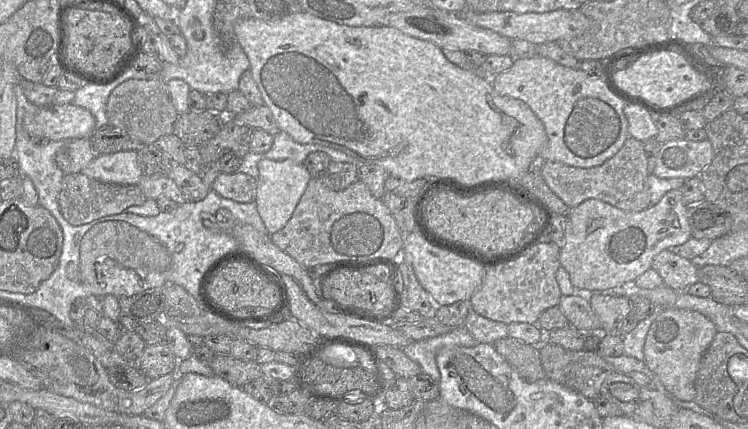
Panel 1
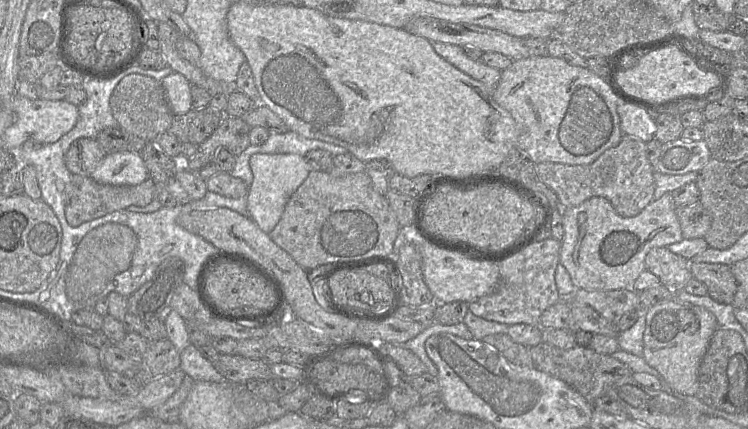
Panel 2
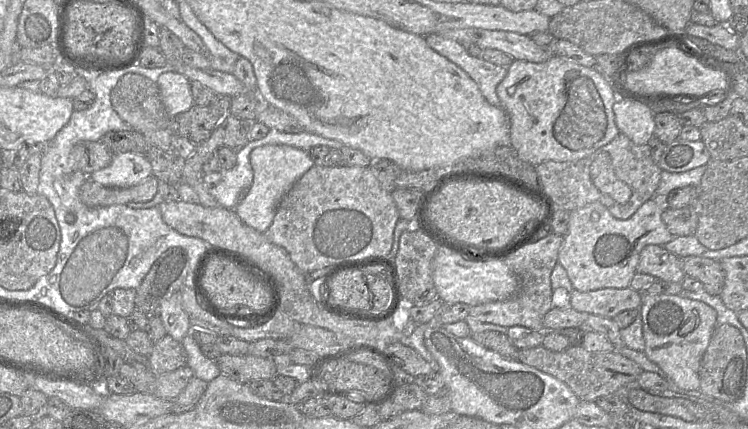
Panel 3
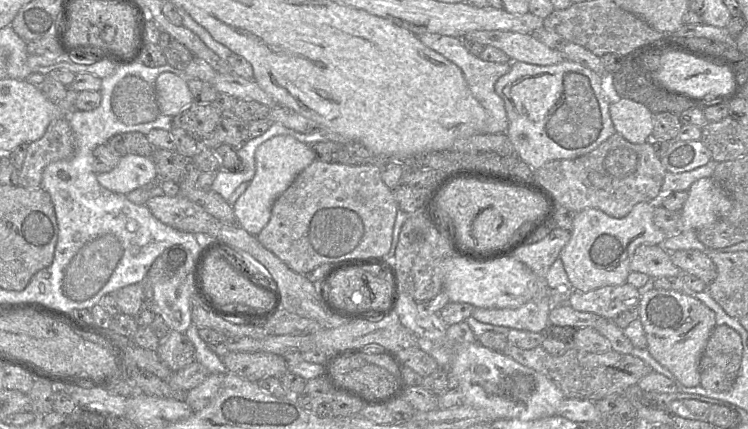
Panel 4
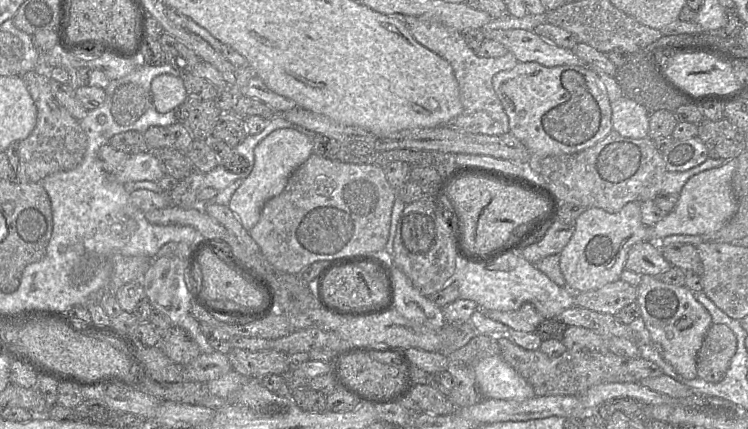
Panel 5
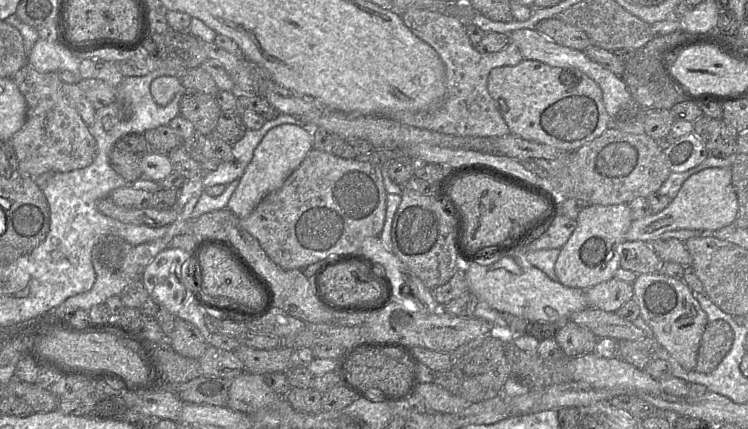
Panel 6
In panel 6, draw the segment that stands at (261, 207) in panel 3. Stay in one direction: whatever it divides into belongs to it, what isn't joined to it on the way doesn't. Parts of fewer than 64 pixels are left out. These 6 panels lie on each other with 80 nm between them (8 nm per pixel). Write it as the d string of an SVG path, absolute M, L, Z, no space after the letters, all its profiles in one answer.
M282 124L269 130L254 150L253 158L239 179L227 209L238 218L248 217L268 194L279 190L312 150L312 133L293 124Z

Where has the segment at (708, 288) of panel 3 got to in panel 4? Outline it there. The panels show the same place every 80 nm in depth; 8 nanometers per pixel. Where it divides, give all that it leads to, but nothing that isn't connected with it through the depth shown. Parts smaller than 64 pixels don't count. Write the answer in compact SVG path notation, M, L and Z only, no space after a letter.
M695 249L677 250L671 252L670 257L673 264L680 269L681 273L696 276L707 286L717 276L716 266L704 252Z

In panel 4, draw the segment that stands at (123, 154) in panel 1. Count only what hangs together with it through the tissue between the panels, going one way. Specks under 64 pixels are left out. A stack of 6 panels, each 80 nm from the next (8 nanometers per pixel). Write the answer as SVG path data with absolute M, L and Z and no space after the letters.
M133 154L121 156L113 170L97 173L97 180L102 187L124 195L157 179L152 158Z

